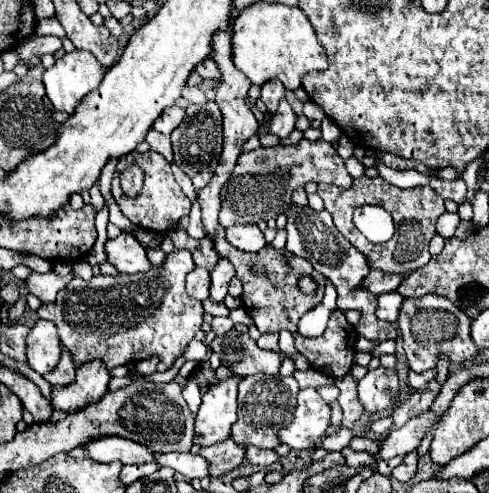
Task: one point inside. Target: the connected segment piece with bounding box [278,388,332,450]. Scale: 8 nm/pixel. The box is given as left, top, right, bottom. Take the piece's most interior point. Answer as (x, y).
(312, 417)

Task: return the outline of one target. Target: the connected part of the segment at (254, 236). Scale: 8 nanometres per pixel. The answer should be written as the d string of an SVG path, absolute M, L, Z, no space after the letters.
M236 224L226 228L226 240L244 252L258 252L260 248L266 246L264 234L256 224Z

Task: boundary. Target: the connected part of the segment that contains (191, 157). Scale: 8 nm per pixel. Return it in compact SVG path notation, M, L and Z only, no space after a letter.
M206 102L202 106L192 104L186 108L186 120L172 132L174 162L180 162L182 170L190 176L196 192L206 188L214 170L218 166L218 156L222 150L222 114L216 102Z

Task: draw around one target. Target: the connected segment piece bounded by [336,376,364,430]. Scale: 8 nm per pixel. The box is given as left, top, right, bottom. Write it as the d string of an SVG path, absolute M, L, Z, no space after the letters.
M346 376L344 380L336 380L336 386L340 388L340 396L338 396L338 402L342 406L342 412L344 412L344 420L342 420L342 426L352 430L354 422L360 418L360 414L364 412L362 404L358 402L358 396L356 396L356 382L352 376Z

